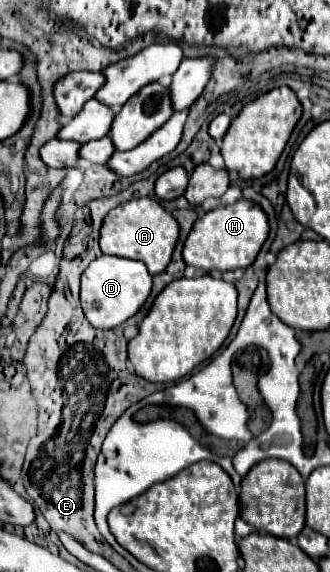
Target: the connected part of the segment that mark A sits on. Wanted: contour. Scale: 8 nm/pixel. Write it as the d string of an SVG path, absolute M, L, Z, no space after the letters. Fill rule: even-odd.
M135 198L113 208L105 216L99 244L101 244L103 254L115 254L115 256L131 258L131 260L141 260L147 266L149 274L155 276L163 272L167 264L171 262L171 254L177 244L177 238L179 238L177 220L157 200Z

